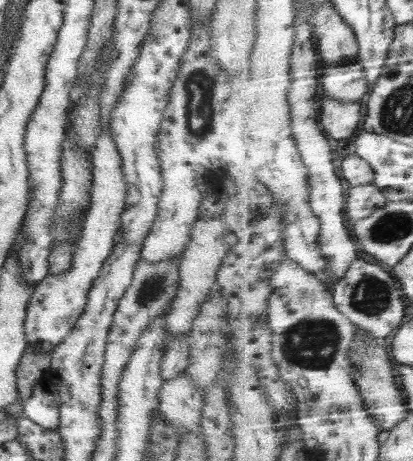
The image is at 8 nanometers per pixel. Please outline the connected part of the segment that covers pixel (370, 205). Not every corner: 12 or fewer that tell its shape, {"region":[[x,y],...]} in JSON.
{"region":[[364,184],[349,192],[347,217],[352,224],[386,206],[380,186]]}

